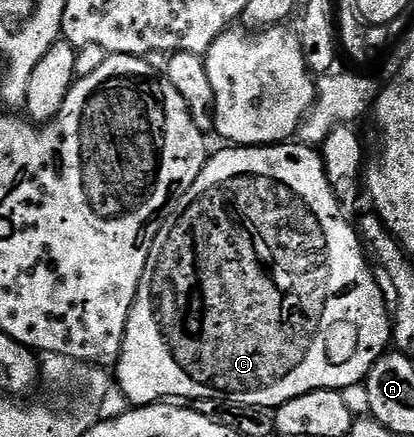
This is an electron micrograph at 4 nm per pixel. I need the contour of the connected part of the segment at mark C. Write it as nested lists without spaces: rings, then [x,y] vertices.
[[[303,142],[269,144],[259,148],[224,146],[221,152],[213,151],[209,155],[202,174],[194,178],[194,186],[186,190],[184,197],[172,209],[171,216],[162,226],[150,250],[136,301],[126,322],[122,350],[114,365],[115,383],[122,394],[126,394],[128,403],[132,406],[155,404],[169,398],[191,402],[204,393],[273,410],[302,394],[310,394],[323,388],[343,390],[359,384],[367,377],[368,371],[377,360],[389,351],[388,343],[392,340],[392,332],[394,333],[394,316],[390,311],[389,301],[388,304],[384,301],[385,289],[378,276],[376,281],[375,275],[377,273],[366,255],[365,245],[357,229],[343,216],[327,180],[324,159],[315,147]]]

